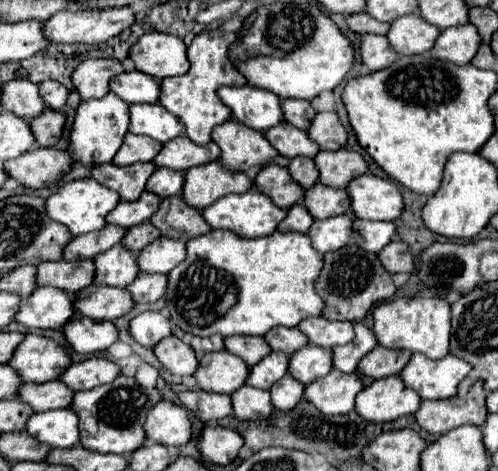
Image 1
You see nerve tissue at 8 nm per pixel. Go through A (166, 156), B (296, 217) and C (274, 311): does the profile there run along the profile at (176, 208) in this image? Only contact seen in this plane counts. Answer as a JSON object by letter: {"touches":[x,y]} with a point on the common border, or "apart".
{"A":"apart","B":"apart","C":{"touches":[199,235]}}

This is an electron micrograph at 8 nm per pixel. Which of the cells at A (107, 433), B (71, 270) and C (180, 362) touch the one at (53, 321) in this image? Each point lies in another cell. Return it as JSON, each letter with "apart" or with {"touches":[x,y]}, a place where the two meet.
{"A":"apart","B":{"touches":[56,288]},"C":"apart"}

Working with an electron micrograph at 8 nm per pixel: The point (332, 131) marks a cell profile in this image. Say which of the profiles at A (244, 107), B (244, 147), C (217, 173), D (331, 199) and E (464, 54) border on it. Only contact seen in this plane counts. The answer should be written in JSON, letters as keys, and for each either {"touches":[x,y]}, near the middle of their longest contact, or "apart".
{"A":"apart","B":"apart","C":"apart","D":"apart","E":"apart"}

